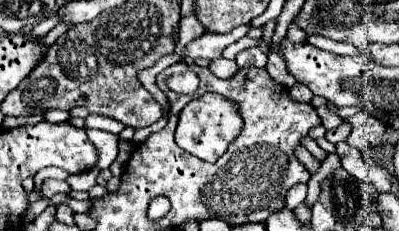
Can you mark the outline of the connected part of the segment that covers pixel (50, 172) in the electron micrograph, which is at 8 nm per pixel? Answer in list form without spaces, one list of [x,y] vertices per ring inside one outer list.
[[[54,166],[43,168],[34,177],[34,188],[38,191],[40,196],[43,197],[41,185],[43,184],[44,179],[53,178],[66,180],[69,176],[69,173]]]

